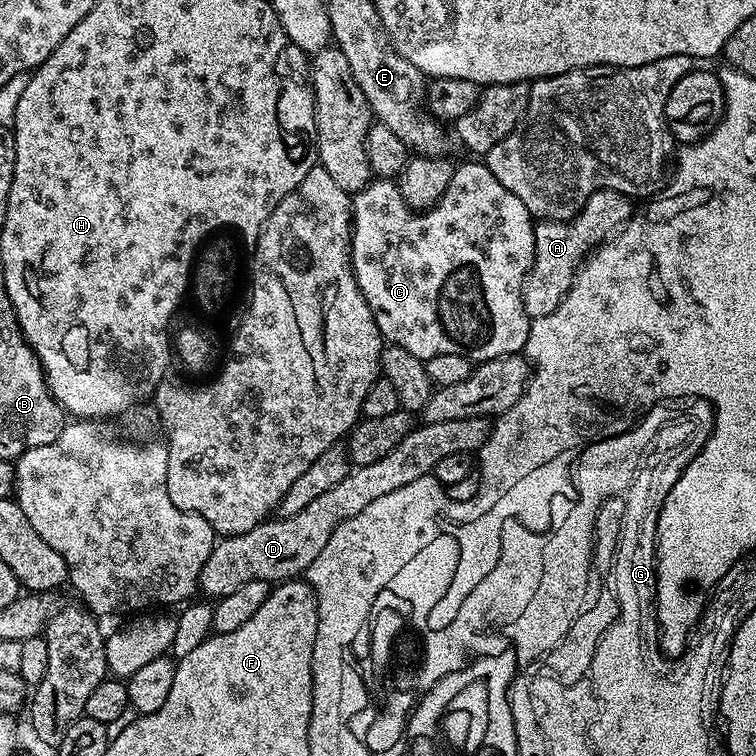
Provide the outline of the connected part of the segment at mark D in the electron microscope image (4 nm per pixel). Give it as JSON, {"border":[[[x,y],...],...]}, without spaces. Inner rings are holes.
{"border":[[[487,416],[454,418],[451,422],[421,423],[413,427],[412,432],[406,434],[394,450],[390,450],[390,454],[382,454],[382,458],[378,458],[378,462],[370,462],[370,466],[353,467],[348,476],[338,482],[338,486],[314,498],[314,502],[310,502],[310,506],[305,506],[299,514],[293,514],[290,518],[269,518],[263,524],[254,526],[254,530],[246,530],[246,534],[217,539],[210,550],[210,558],[206,558],[206,566],[202,566],[199,591],[211,598],[219,598],[234,594],[234,590],[238,590],[238,586],[246,586],[246,582],[283,582],[303,577],[310,562],[322,554],[330,534],[334,534],[342,521],[366,510],[370,502],[378,502],[382,494],[402,490],[402,486],[409,482],[432,475],[434,466],[438,466],[439,460],[449,454],[479,453],[489,431],[490,420]]]}

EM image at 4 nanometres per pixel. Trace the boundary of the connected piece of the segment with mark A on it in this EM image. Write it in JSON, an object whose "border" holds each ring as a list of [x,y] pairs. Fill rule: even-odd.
{"border":[[[603,188],[582,206],[580,213],[570,220],[542,220],[534,234],[534,262],[524,279],[522,302],[526,314],[537,320],[550,314],[566,298],[580,265],[608,239],[620,231],[634,211],[633,197],[623,196],[618,190]]]}

